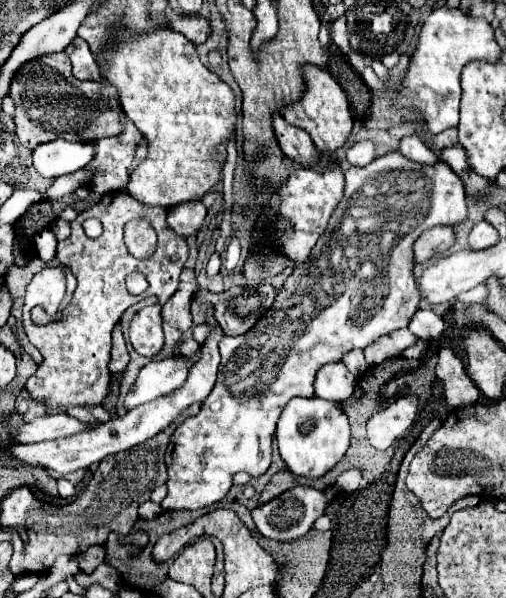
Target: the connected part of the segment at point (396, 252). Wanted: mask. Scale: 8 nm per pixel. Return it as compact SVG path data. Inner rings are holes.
M392 151L386 153L382 157L376 157L372 163L364 165L364 167L350 167L346 171L346 191L344 191L344 199L340 201L340 207L336 209L336 213L330 219L328 231L320 237L320 243L316 243L308 263L304 267L296 267L292 271L292 275L286 279L286 285L278 291L276 295L276 303L272 305L270 311L266 311L260 319L260 323L256 323L256 327L252 327L252 331L238 335L238 337L224 337L220 341L220 355L222 355L222 363L220 363L220 371L218 371L218 385L212 389L208 403L202 403L198 415L188 417L182 425L178 425L174 429L174 433L170 435L170 443L168 443L168 451L166 451L166 465L168 465L168 495L166 499L160 503L162 509L200 509L206 505L212 505L216 501L222 501L228 493L228 489L232 487L232 475L238 471L244 471L252 477L262 477L268 467L270 467L270 459L272 459L272 435L276 431L276 423L280 419L282 409L286 407L286 403L292 397L312 397L314 395L314 375L316 371L326 365L326 363L336 363L342 359L344 353L352 351L352 349L364 349L366 345L370 345L374 339L378 339L380 335L386 335L394 329L406 327L406 323L410 321L410 317L420 309L420 297L414 285L414 253L412 247L416 243L416 239L426 231L432 229L436 225L458 225L460 221L464 221L466 217L466 201L464 201L464 183L462 179L454 173L454 169L448 163L434 163L434 165L422 165L422 163L414 163L410 159L406 159L400 151Z

